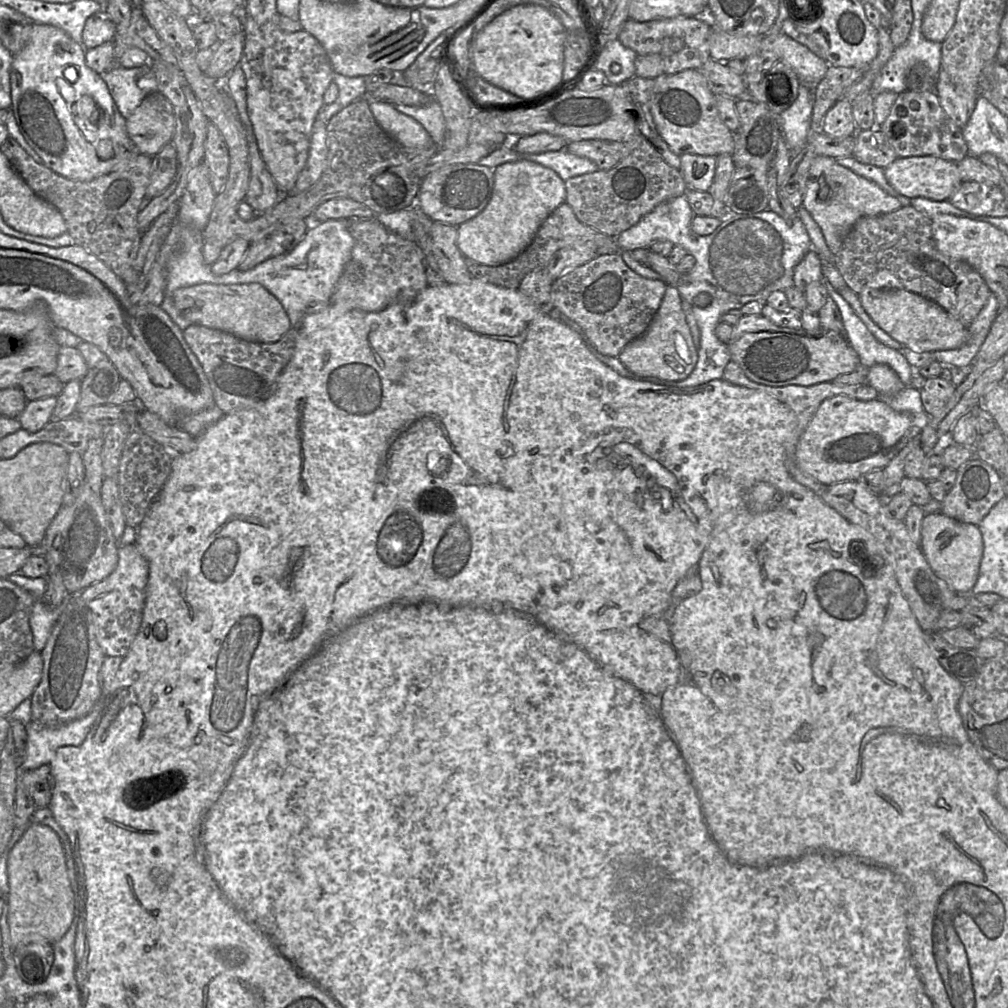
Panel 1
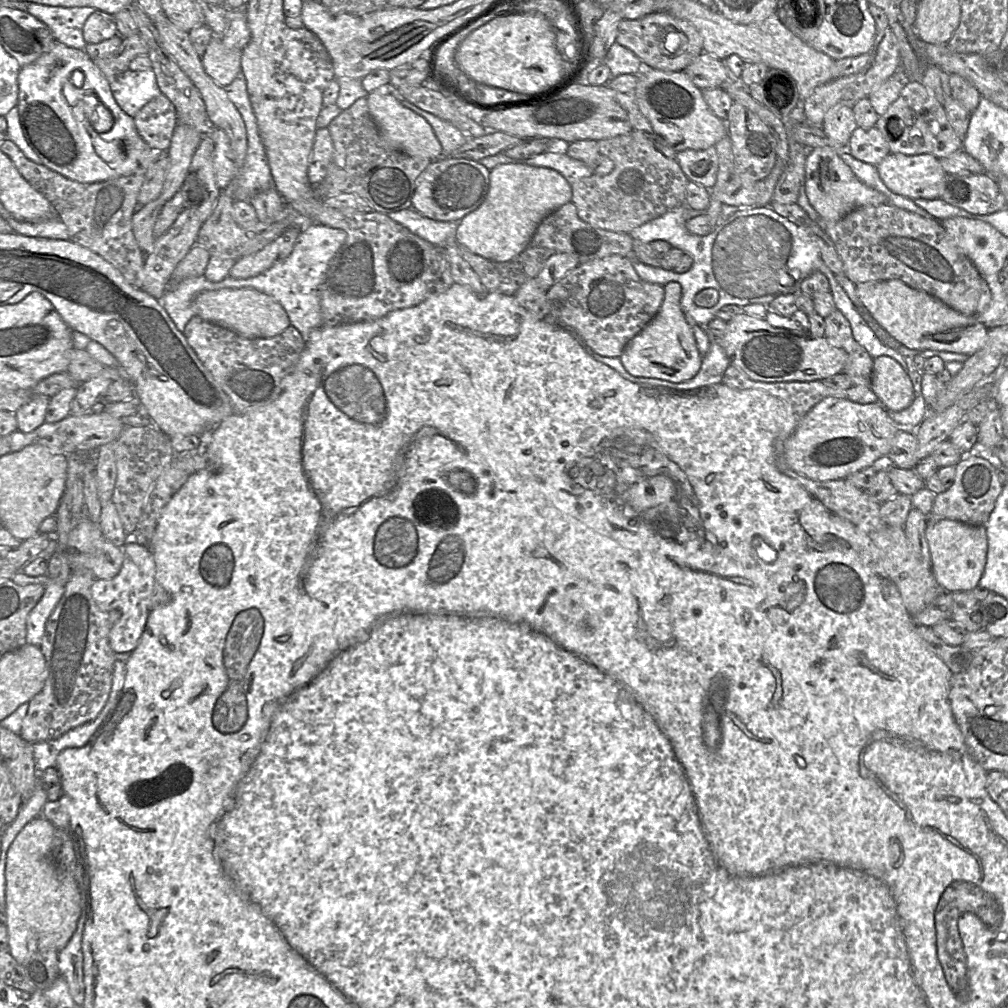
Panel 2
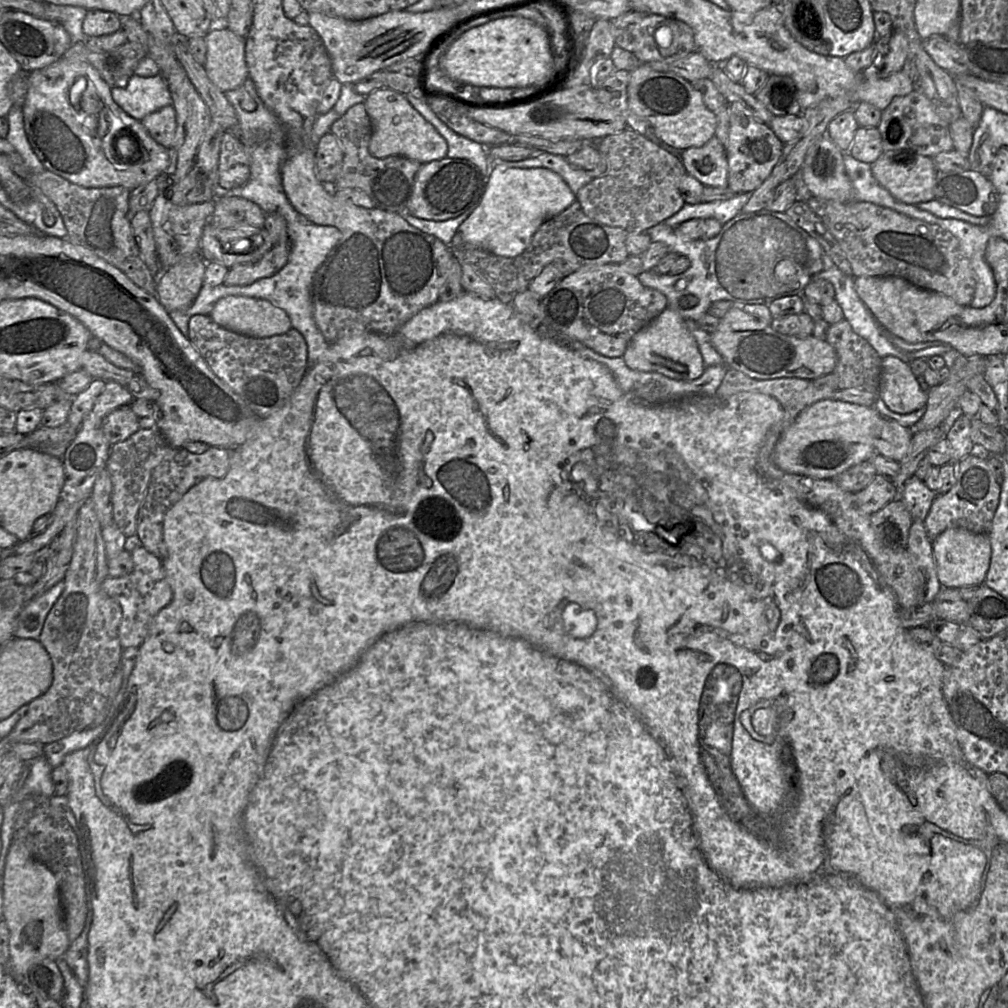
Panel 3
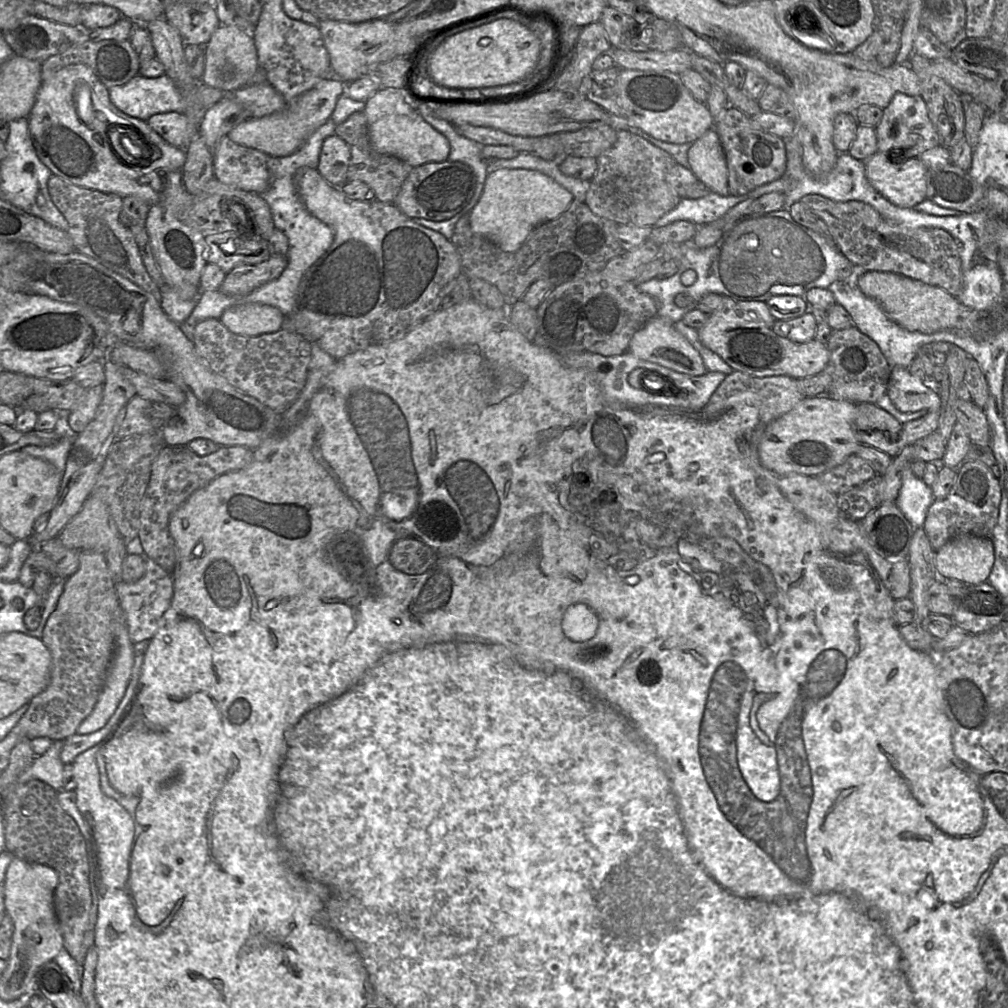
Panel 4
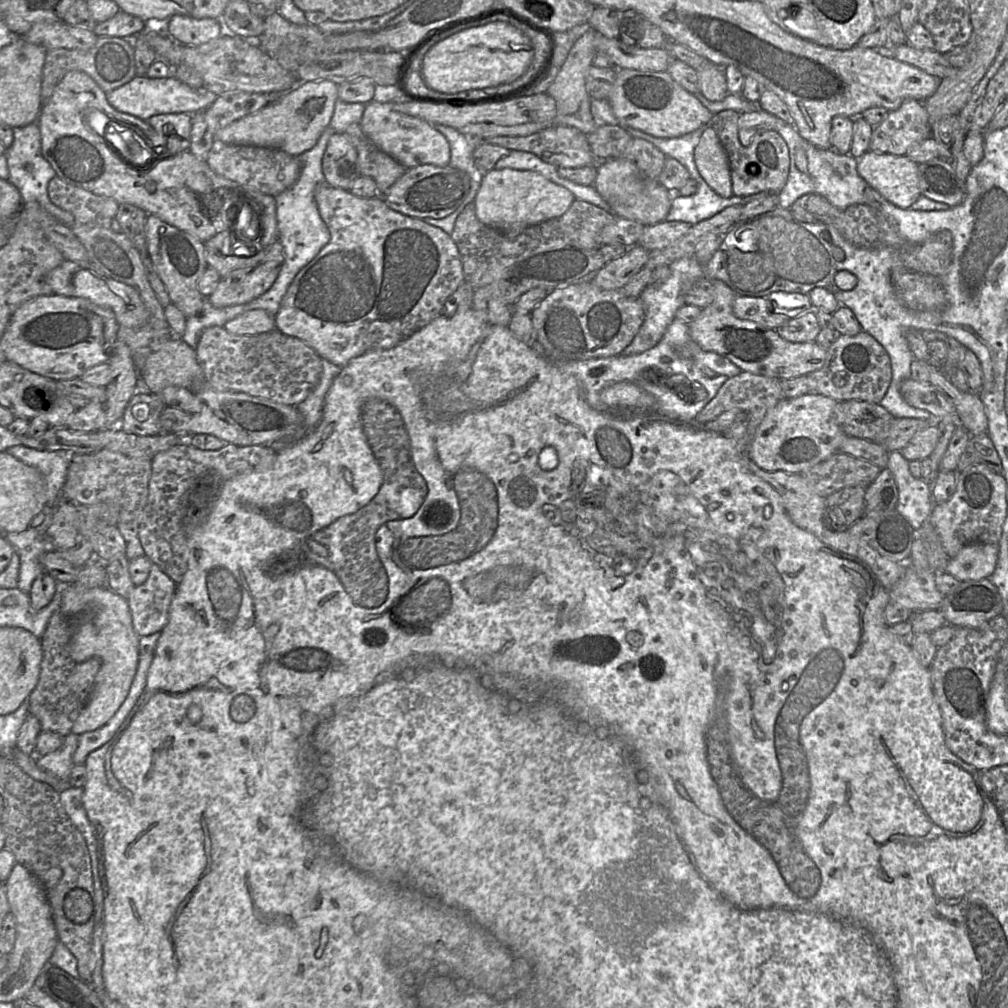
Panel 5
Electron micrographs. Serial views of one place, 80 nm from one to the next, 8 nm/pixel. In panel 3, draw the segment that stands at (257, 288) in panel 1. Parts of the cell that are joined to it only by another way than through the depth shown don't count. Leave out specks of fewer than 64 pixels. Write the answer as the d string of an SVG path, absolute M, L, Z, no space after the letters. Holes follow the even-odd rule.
M248 296L219 299L209 316L223 328L249 337L271 337L292 328L284 310L267 300Z

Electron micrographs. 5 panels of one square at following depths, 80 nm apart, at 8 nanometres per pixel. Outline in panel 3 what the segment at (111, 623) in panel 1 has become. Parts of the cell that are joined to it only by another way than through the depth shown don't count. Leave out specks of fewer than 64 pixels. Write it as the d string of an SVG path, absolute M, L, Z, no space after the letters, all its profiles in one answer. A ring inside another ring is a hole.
M139 546L130 552L134 568L122 577L107 577L102 583L103 591L120 605L122 618L118 636L122 649L139 647L145 640L150 624L158 612L172 600L172 590L167 581L162 561Z

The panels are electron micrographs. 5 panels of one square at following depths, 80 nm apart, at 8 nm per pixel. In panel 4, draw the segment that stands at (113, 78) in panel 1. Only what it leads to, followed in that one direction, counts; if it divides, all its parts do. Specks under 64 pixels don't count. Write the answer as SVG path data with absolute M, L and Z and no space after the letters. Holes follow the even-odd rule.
M167 75L156 78L134 76L126 84L109 89L112 104L128 116L147 121L152 115L185 112L185 100Z

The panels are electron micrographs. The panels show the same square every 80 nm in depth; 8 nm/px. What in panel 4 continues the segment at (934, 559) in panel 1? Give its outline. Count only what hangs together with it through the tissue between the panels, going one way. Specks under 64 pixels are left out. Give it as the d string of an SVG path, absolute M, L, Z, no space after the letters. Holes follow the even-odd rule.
M960 534L936 552L935 567L937 574L945 579L976 585L987 581L994 561L990 538Z

